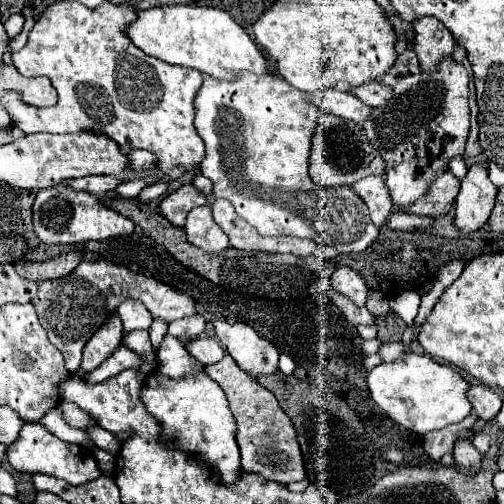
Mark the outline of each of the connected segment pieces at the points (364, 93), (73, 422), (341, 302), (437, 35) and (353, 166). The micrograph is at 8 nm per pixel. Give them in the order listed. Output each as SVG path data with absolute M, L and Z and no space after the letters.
M377 81L359 85L359 87L351 87L349 93L353 93L359 101L363 101L369 107L383 105L383 101L387 101L387 97L391 97L391 89L387 89L385 85L379 85Z
M63 403L63 417L65 417L65 421L67 421L71 427L83 429L83 427L87 427L87 425L93 425L93 421L87 419L87 417L81 413L81 409L77 409L77 405L71 405L71 403Z
M333 293L331 301L343 311L345 319L347 319L349 323L353 323L353 325L361 325L361 323L363 323L363 325L369 325L369 323L373 323L373 319L375 319L375 315L369 313L367 307L357 307L353 301L347 301L347 297L343 297L341 293Z
M423 17L413 21L413 29L417 33L413 49L421 61L423 71L435 69L435 65L453 53L455 39L449 29L435 17Z
M325 113L321 115L315 137L313 137L309 173L313 181L323 187L353 185L355 181L367 175L385 175L385 161L383 157L379 157L379 151L367 141L359 123Z

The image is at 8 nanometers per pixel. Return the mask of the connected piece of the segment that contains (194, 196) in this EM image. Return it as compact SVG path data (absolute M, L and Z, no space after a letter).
M183 185L161 201L159 213L163 213L163 217L167 221L171 221L171 225L183 227L187 213L205 203L207 203L207 199L201 191L197 191L193 185Z

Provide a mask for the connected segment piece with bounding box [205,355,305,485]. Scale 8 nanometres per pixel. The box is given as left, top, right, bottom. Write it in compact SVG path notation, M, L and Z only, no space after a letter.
M225 355L219 363L207 365L205 373L225 391L229 399L229 409L237 423L235 439L241 451L243 469L281 485L305 479L305 465L299 443L295 439L295 427L291 425L291 419L285 415L285 411L279 407L275 395L253 381L253 377L247 377L247 373L229 355Z

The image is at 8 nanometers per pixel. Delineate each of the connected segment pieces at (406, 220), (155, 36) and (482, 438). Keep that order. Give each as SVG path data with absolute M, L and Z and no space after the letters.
M395 211L395 215L389 217L387 227L389 229L401 229L401 231L411 231L411 229L427 229L431 227L433 221L429 217L419 217L419 215L407 215L403 211Z
M151 7L137 13L137 19L127 25L125 35L135 47L155 59L161 59L169 65L193 67L201 73L213 75L215 79L231 79L239 71L251 71L257 75L267 73L267 61L253 39L235 23L227 11L217 7Z
M481 429L473 439L471 439L471 445L481 453L481 457L483 455L487 455L487 451L489 451L489 441L491 441L491 435L485 431L485 429Z

